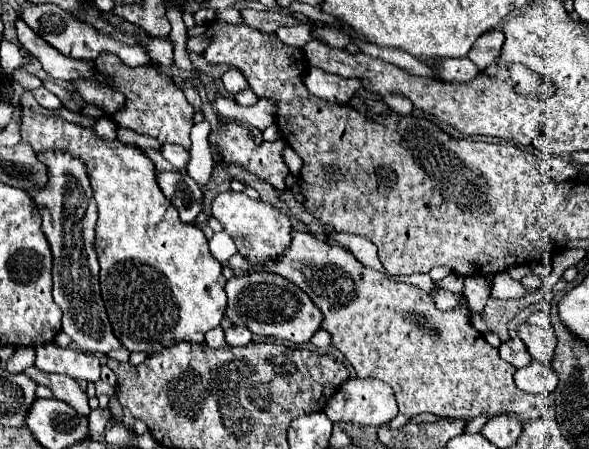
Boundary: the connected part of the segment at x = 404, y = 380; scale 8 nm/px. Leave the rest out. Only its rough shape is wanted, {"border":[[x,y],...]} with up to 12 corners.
{"border":[[292,231],[282,275],[360,379],[418,413],[554,417],[472,327],[344,247]]}

